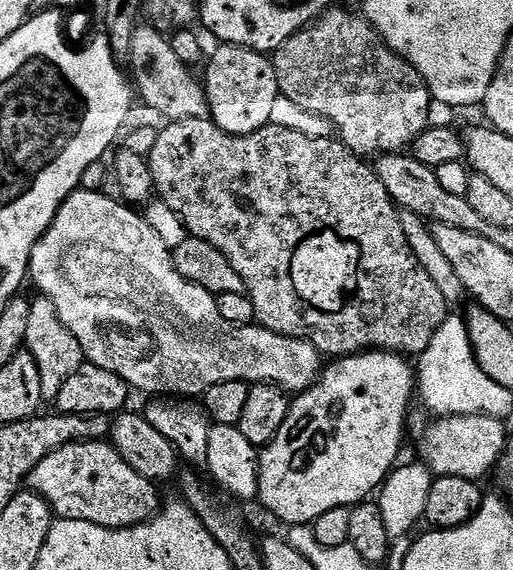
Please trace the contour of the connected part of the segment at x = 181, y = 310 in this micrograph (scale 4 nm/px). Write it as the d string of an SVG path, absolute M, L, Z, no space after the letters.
M103 191L71 192L62 202L46 234L34 246L28 263L30 280L54 302L58 318L78 338L84 359L118 374L129 389L157 397L200 398L215 384L243 380L245 384L278 384L289 394L311 388L322 372L322 354L312 344L253 326L233 328L218 314L216 296L202 286L189 284L172 261L172 249L158 238L154 226L135 207L104 196Z

